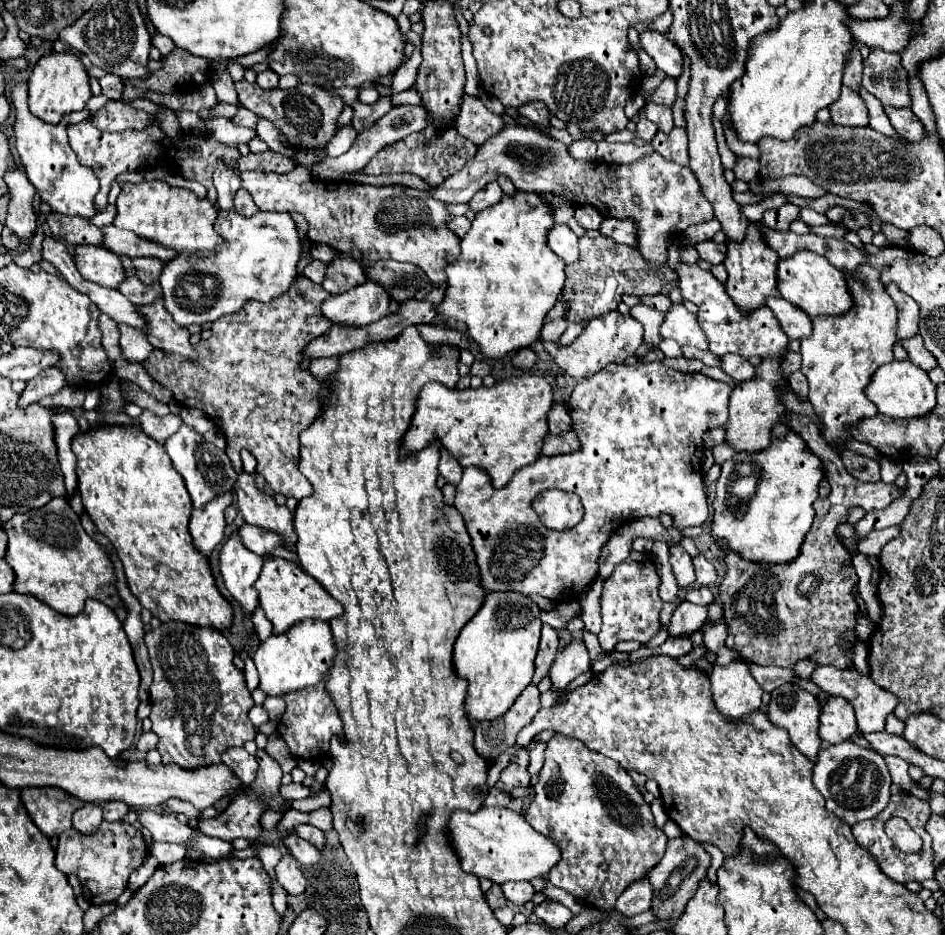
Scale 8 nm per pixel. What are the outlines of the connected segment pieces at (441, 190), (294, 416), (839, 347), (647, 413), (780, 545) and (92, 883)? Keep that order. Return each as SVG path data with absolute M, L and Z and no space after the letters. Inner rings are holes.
M505 126L503 132L479 146L477 154L465 164L465 168L447 178L431 196L445 204L469 202L477 190L497 180L499 174L509 176L519 192L555 192L573 204L593 204L605 216L609 212L609 216L617 218L635 218L639 226L639 252L645 260L657 262L659 266L667 260L665 236L669 230L683 232L687 226L707 222L715 216L711 202L701 192L697 176L687 166L663 160L657 152L633 164L581 162L571 158L563 142L525 126ZM633 196L639 196L639 204L633 202Z
M299 276L299 278L295 280L295 284L289 288L289 292L285 292L283 296L271 300L269 304L263 304L263 302L257 302L257 300L249 300L249 302L245 302L245 306L243 306L239 312L227 314L227 316L221 316L219 320L215 320L215 322L213 322L213 334L211 334L211 338L209 338L209 340L201 340L201 342L197 344L197 352L199 352L197 360L189 362L189 360L183 360L183 358L179 358L179 356L175 356L175 354L169 354L169 352L163 352L163 350L153 350L151 356L143 362L145 370L147 370L159 384L167 386L167 388L175 394L175 400L177 400L177 402L181 402L181 404L185 404L185 406L197 406L197 408L201 408L201 410L215 422L215 426L217 426L217 428L225 434L225 438L227 438L227 450L225 450L225 452L227 452L227 456L231 458L235 470L241 472L239 450L241 450L241 448L251 450L251 454L257 458L257 472L265 476L265 480L267 480L267 484L269 484L269 488L271 488L273 492L283 494L285 498L297 498L297 500L301 500L301 498L305 498L305 496L309 496L309 494L313 492L311 482L299 472L299 462L297 462L297 460L299 460L299 434L301 434L305 428L309 428L309 424L323 412L323 404L325 404L325 400L327 400L327 396L329 396L331 380L329 380L329 378L319 380L319 378L311 376L309 370L301 368L301 362L303 362L303 358L305 358L305 348L307 348L315 338L323 336L323 334L331 328L331 320L329 320L327 316L323 316L323 312L321 312L321 304L325 302L327 296L331 296L331 294L329 294L323 286L311 284L309 280L303 280L303 276Z
M861 264L855 272L845 274L845 278L853 298L853 308L839 316L813 318L813 334L801 338L801 372L809 380L809 402L823 422L821 436L829 444L849 438L849 432L845 430L847 424L875 416L877 408L867 400L863 390L881 364L893 362L893 344L897 342L897 308L879 280L879 272L869 264Z
M651 362L651 364L607 364L607 368L599 370L595 376L579 380L579 384L575 386L575 390L573 390L573 394L569 398L569 404L571 404L569 416L573 420L571 426L577 432L577 438L581 442L581 448L577 452L563 454L563 456L553 456L553 458L539 456L533 464L523 466L519 472L515 472L515 476L511 478L511 484L507 484L507 488L501 488L501 490L497 490L491 484L491 476L483 468L477 468L477 466L463 468L463 478L457 484L457 496L455 496L453 506L463 514L465 526L467 526L471 538L473 538L473 548L475 548L477 564L479 564L479 570L481 570L481 586L487 592L513 590L513 592L521 592L525 596L535 592L535 594L545 596L545 598L549 598L553 602L557 602L557 600L571 600L577 594L581 594L587 588L589 582L593 582L597 578L597 572L599 572L599 554L601 554L601 548L605 546L605 542L609 540L611 530L617 530L619 526L629 524L629 522L633 522L633 520L637 520L641 516L655 516L657 518L661 512L667 512L667 514L673 516L673 526L677 530L683 530L687 526L701 526L709 518L709 506L707 506L705 486L703 486L703 476L701 476L701 456L703 456L703 440L701 438L703 438L703 434L707 430L725 426L725 422L727 422L729 394L731 394L731 388L725 382L713 380L713 378L703 376L699 372L679 372L679 370L663 366L661 362ZM551 488L561 488L561 490L567 490L567 492L575 492L581 498L581 504L585 508L585 516L583 516L583 520L575 528L559 532L559 530L549 530L549 528L545 528L541 524L541 518L537 516L537 512L533 510L531 504L533 504L533 500L537 498L539 492L551 490Z
M789 432L783 440L773 440L765 452L749 454L735 452L731 460L721 466L721 476L715 486L711 536L715 542L725 544L747 562L763 564L789 564L801 554L807 528L813 522L813 502L817 500L817 486L821 482L821 460L807 452L805 442ZM747 476L755 478L755 494L747 502L739 502L733 490L737 480Z
M103 822L97 832L93 834L81 834L75 828L69 828L59 836L55 866L63 874L75 874L83 888L89 892L83 892L89 904L107 904L115 902L129 880L129 874L141 866L145 856L149 854L149 848L143 840L141 830L133 828L127 822Z

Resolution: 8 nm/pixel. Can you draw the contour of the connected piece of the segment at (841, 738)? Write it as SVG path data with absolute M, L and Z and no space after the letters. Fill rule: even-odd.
M829 698L829 702L823 704L819 722L819 738L829 744L841 744L857 734L853 708L843 698Z

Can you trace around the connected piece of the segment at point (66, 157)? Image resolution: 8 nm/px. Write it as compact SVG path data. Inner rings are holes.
M27 82L14 87L12 103L17 110L17 120L13 124L13 132L15 132L15 138L17 138L17 152L19 152L21 164L25 166L27 178L37 188L41 200L49 202L51 210L55 210L59 214L83 216L83 218L93 216L95 214L93 198L99 192L99 180L97 180L97 176L91 168L83 166L77 160L77 154L71 150L69 138L67 138L67 126L73 124L73 122L81 122L81 120L89 118L87 109L65 114L59 124L47 124L47 122L39 120L37 116L33 116L27 108Z

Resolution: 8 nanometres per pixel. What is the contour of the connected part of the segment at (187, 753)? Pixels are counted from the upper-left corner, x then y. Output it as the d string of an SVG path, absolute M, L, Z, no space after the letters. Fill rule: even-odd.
M161 624L155 630L145 634L145 644L149 648L151 664L153 664L153 684L151 684L151 722L153 732L159 736L157 750L161 754L163 764L179 764L181 768L201 768L211 764L221 764L221 756L225 750L243 746L249 740L255 740L255 726L249 720L249 710L253 708L251 692L245 684L245 674L233 664L235 650L227 642L221 632L211 632L209 628L191 628L189 624ZM229 702L237 702L241 706L239 720L227 722L221 714L223 706Z

